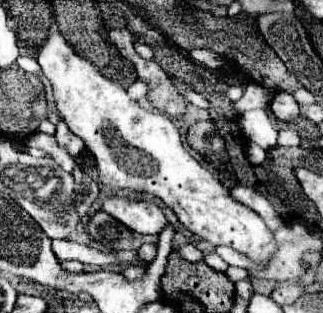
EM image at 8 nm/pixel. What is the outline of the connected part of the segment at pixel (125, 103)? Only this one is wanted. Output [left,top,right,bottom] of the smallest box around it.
[38,26,276,260]

